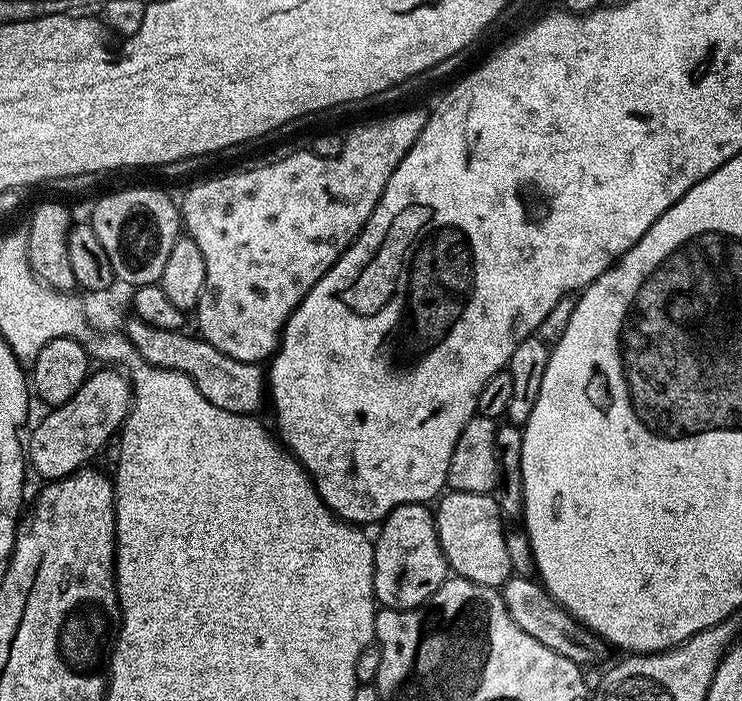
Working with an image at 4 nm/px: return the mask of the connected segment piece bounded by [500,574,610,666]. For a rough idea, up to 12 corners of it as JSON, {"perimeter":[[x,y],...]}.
{"perimeter":[[531,577],[500,590],[510,618],[587,666],[610,652]]}

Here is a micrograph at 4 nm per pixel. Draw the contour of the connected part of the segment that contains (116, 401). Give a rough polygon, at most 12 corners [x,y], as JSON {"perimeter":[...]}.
{"perimeter":[[112,366],[26,440],[41,481],[85,467],[124,426],[132,386]]}

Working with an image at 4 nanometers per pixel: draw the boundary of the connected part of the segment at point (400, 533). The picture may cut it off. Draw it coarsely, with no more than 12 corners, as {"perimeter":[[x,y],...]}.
{"perimeter":[[427,503],[393,508],[374,536],[374,590],[419,608],[449,579]]}

